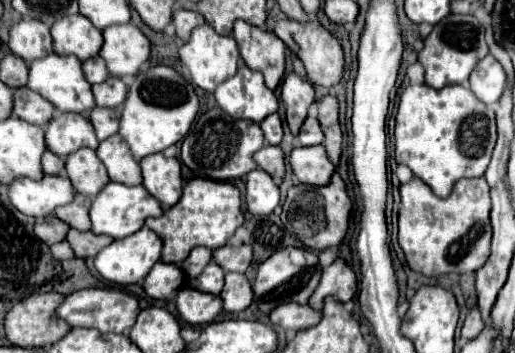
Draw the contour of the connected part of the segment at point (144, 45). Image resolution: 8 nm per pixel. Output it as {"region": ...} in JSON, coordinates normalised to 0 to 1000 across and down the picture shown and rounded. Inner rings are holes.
{"region":[[[258,68],[212,74],[200,85],[204,125],[196,136],[196,164],[204,170],[216,215],[266,210],[274,181],[289,170],[293,119],[289,108]]]}

